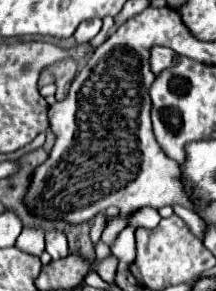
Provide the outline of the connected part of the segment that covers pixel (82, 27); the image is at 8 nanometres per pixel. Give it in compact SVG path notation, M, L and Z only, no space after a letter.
M96 17L84 21L78 26L76 33L74 33L74 39L76 39L78 43L86 43L86 41L90 41L94 35L98 35L100 29L102 29L102 19Z

